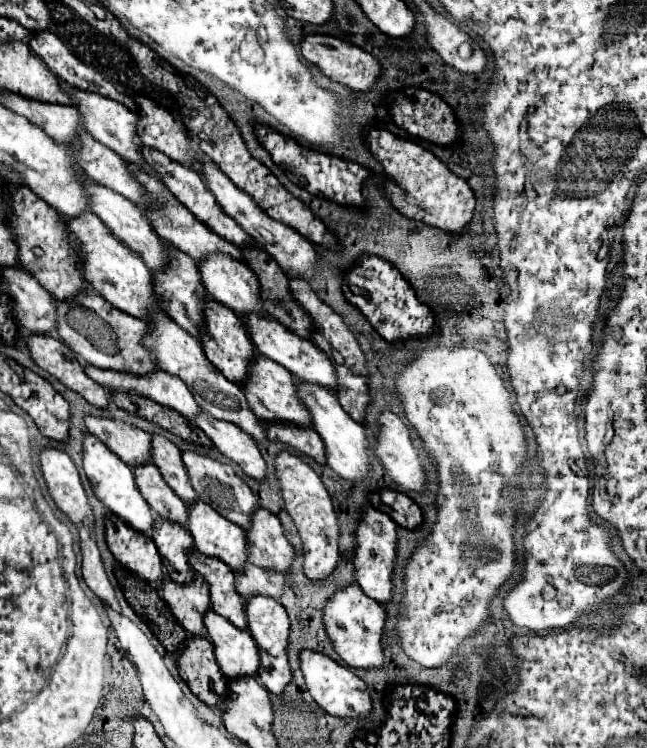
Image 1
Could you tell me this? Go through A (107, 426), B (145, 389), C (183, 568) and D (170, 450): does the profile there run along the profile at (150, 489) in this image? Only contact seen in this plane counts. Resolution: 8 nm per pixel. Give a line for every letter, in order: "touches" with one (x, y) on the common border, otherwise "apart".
A: touches (143, 465)
B: apart
C: touches (172, 521)
D: touches (169, 485)

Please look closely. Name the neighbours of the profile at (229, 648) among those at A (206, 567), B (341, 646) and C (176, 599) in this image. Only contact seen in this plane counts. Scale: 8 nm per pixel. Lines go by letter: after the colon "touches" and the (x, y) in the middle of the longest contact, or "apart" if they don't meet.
A: touches (229, 621)
B: apart
C: touches (204, 623)

